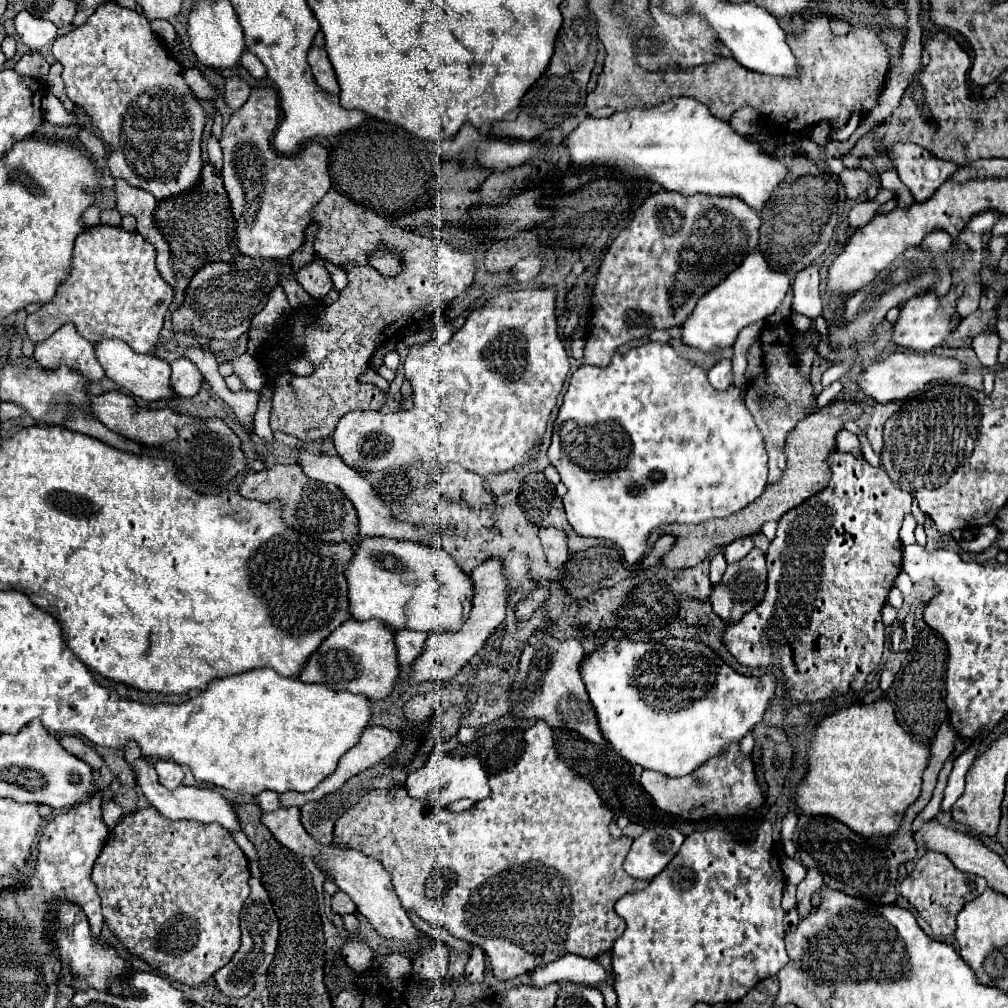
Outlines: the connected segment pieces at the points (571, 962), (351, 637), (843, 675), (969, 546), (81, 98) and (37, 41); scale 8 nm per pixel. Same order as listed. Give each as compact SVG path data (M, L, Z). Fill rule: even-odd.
M567 954L555 962L549 962L545 966L537 966L535 970L527 972L531 986L545 988L549 984L557 982L579 982L585 986L599 986L599 984L615 984L613 972L605 970L599 962L587 960L577 954Z
M347 620L321 642L321 646L309 656L303 670L295 678L307 684L321 682L335 692L363 694L367 700L385 698L391 694L399 674L399 664L395 664L395 644L391 636L393 632L387 630L387 626L379 620Z
M831 450L827 456L827 464L831 468L831 480L829 484L819 490L817 494L813 494L811 498L807 498L805 502L801 502L799 506L795 506L793 510L785 512L781 516L781 520L777 522L777 536L775 540L769 544L767 550L767 592L763 596L763 600L743 616L743 620L739 620L733 626L727 626L725 630L725 644L727 650L737 658L739 664L743 666L751 666L751 668L781 668L783 674L787 676L787 688L791 690L791 700L795 702L803 702L803 700L821 700L831 696L833 692L845 694L845 692L857 692L865 686L867 674L871 670L877 668L881 654L883 654L883 644L885 644L885 626L881 622L881 610L887 602L887 594L891 592L895 578L901 572L901 560L903 560L903 544L899 538L899 530L903 526L903 520L907 514L911 514L911 494L903 492L895 482L889 480L889 476L883 472L883 468L875 468L871 466L863 452L859 456L851 454L851 452L841 452L841 450Z
M991 524L991 526L987 526L987 528L981 528L981 530L979 530L979 536L977 536L975 540L971 540L971 542L959 542L959 544L961 544L961 548L963 548L963 550L981 552L981 550L989 548L989 546L995 542L997 534L999 534L997 526L995 526L995 524Z
M105 2L83 26L55 40L53 56L63 64L67 96L87 112L91 122L101 130L103 140L109 144L111 156L107 158L107 164L115 178L123 178L129 186L151 192L157 200L175 196L199 180L199 168L203 166L201 134L207 114L187 88L183 68L161 44L161 38L153 34L145 16L121 8L115 2Z
M25 10L15 16L15 28L23 44L27 44L31 50L43 50L57 38L55 24L49 20L39 20Z

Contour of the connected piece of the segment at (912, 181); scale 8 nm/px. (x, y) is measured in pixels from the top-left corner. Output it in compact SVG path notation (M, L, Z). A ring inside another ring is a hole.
M895 144L891 156L899 180L913 192L915 200L927 202L933 192L951 176L959 166L947 160L935 158L931 152L917 144Z

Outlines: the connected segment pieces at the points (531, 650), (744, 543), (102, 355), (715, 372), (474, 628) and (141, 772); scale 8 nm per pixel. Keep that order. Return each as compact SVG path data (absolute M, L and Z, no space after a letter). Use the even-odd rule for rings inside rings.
M535 632L525 642L521 662L519 662L519 674L515 676L513 690L509 694L513 700L511 714L527 716L527 718L541 718L549 726L575 730L583 738L587 738L599 746L609 746L603 732L599 730L599 720L597 720L595 708L589 700L589 694L587 694L583 678L581 678L579 666L581 666L583 658L585 658L585 650L583 650L581 642L577 642L577 640L557 642L545 632Z
M745 536L745 538L739 538L735 542L731 542L729 546L725 546L725 558L727 562L739 562L741 558L745 558L749 554L749 550L753 548L753 538L751 536Z
M101 338L99 342L93 344L93 348L95 348L99 364L105 370L105 376L111 378L117 386L127 388L129 392L133 392L135 396L139 396L143 400L159 400L159 398L175 396L169 388L171 368L165 360L161 360L153 354L137 354L119 338Z
M721 360L717 362L711 370L709 370L709 382L715 390L723 392L729 386L733 386L733 370L731 370L731 362L729 360Z
M487 560L479 568L471 572L471 580L475 586L473 602L471 602L471 614L465 620L465 624L457 632L431 632L427 634L427 644L423 654L413 662L409 684L417 686L421 682L449 682L459 674L459 670L483 648L485 640L491 636L491 632L505 620L505 608L507 608L507 588L505 588L505 576L503 568L497 560Z
M135 744L127 746L125 760L129 764L135 764L135 776L137 776L137 782L139 782L139 788L141 788L143 796L165 818L169 818L169 820L197 820L201 824L213 824L213 822L217 822L217 824L221 824L229 832L241 830L239 818L237 818L237 812L235 812L233 804L229 800L225 800L219 792L213 792L213 790L207 790L207 788L197 788L197 786L183 786L183 784L179 788L175 788L175 790L167 790L165 786L161 786L157 782L157 774L153 770L153 766L145 764L145 760L143 760L139 748L135 748Z

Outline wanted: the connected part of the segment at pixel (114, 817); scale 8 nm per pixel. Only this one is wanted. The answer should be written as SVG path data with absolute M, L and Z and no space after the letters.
M103 800L101 804L101 810L103 810L103 820L107 822L107 826L115 826L117 820L121 818L121 806L115 804L113 800Z

